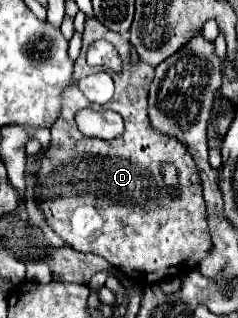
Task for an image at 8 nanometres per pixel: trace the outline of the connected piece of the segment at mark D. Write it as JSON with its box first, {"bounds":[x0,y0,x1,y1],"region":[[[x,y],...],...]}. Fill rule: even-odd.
{"bounds":[34,18,212,286],"region":[[[96,18],[86,20],[84,36],[82,36],[82,52],[76,60],[76,76],[88,76],[92,73],[106,70],[116,84],[116,96],[102,106],[102,110],[114,110],[124,118],[124,134],[112,142],[98,140],[98,138],[88,138],[84,136],[74,122],[76,110],[82,108],[94,108],[84,94],[78,94],[78,86],[72,84],[68,90],[64,90],[62,96],[62,108],[60,108],[60,118],[52,124],[50,134],[50,146],[40,152],[38,158],[38,172],[36,172],[36,182],[34,182],[34,202],[40,208],[40,212],[46,218],[46,224],[74,250],[78,252],[92,252],[96,256],[102,256],[108,260],[114,268],[118,268],[122,274],[126,274],[132,282],[140,286],[150,286],[158,284],[164,278],[170,276],[184,276],[188,270],[194,270],[194,266],[206,256],[206,252],[212,246],[210,234],[208,234],[208,224],[206,224],[206,204],[202,198],[202,186],[200,178],[196,176],[194,170],[194,160],[188,154],[186,146],[182,146],[176,138],[158,134],[152,130],[148,114],[146,114],[146,98],[148,98],[148,88],[154,78],[154,68],[138,62],[136,66],[128,66],[126,58],[130,54],[130,42],[126,36],[110,32],[104,24],[100,24]],[[94,40],[108,40],[114,44],[118,54],[122,56],[122,70],[114,72],[110,68],[99,68],[86,64],[86,50]],[[164,164],[174,164],[178,170],[178,186],[170,188],[164,182],[162,166]]]}

